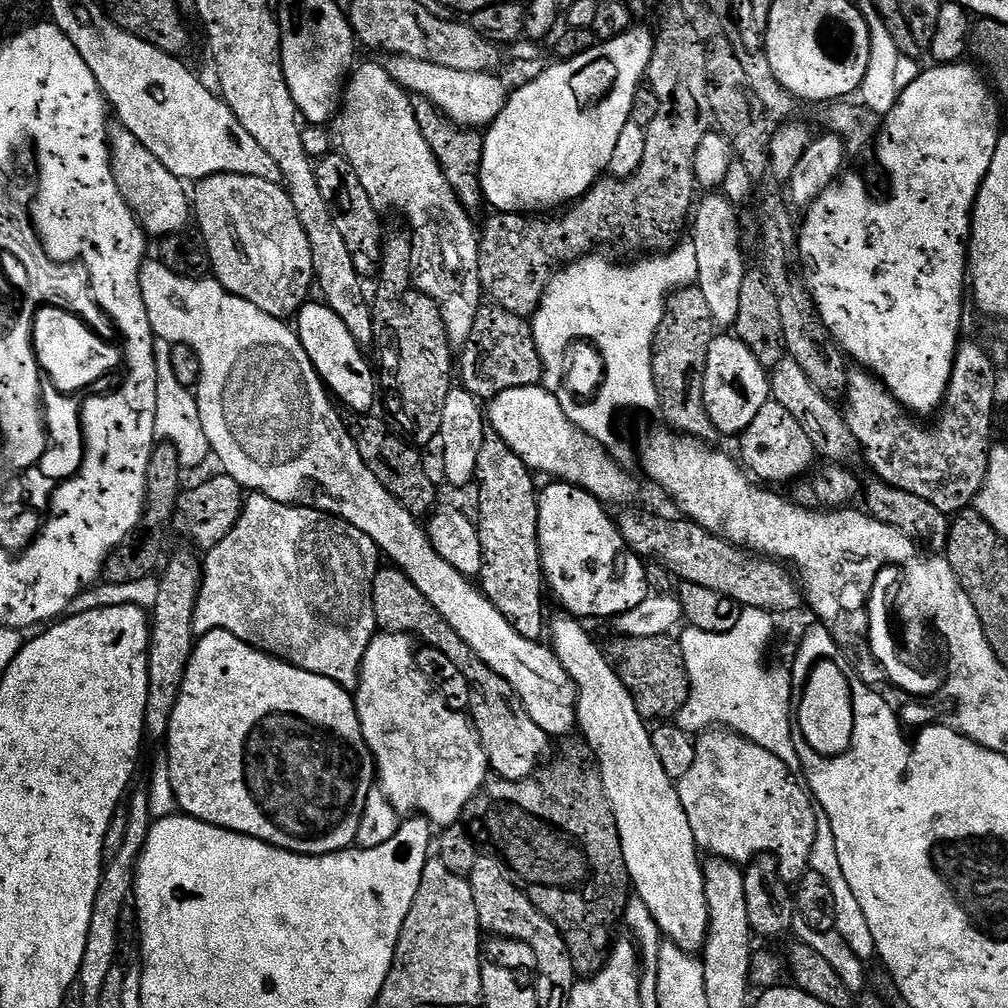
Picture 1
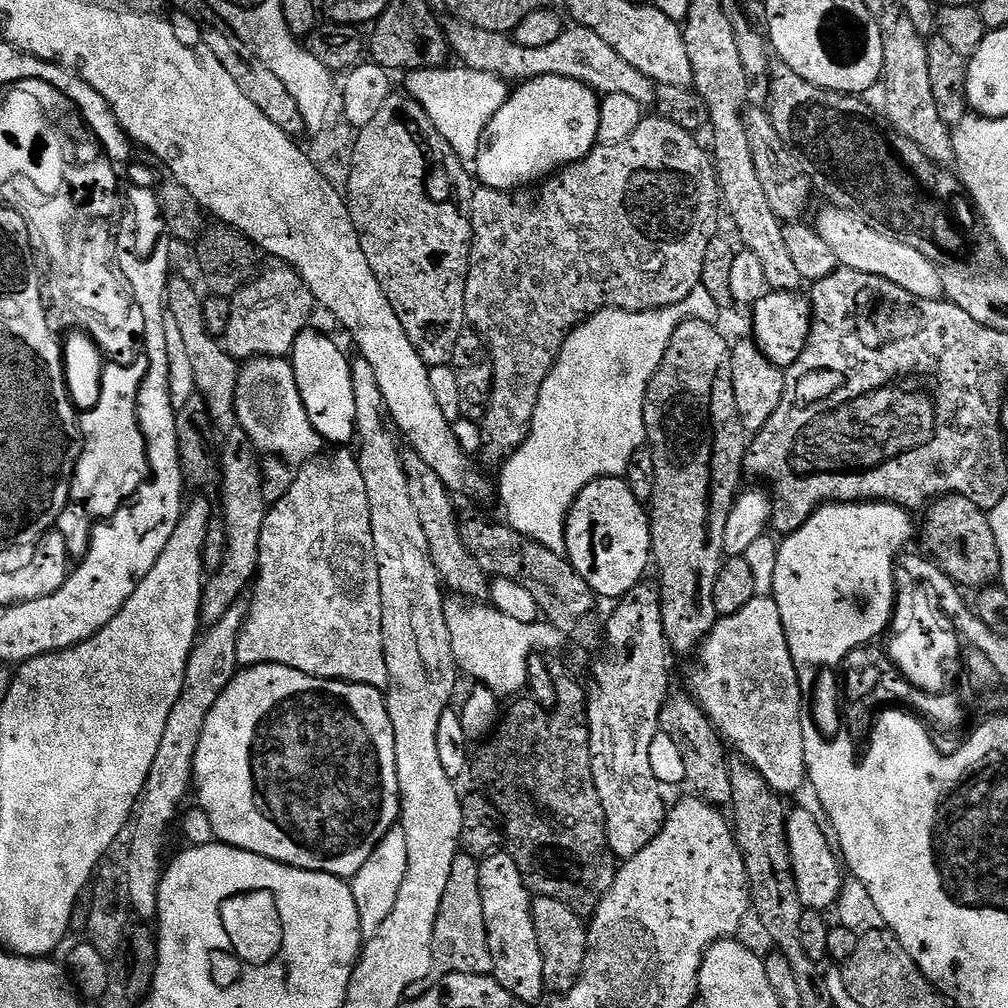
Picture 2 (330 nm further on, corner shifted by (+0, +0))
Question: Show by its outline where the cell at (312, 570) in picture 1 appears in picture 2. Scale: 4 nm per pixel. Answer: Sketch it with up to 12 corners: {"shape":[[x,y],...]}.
{"shape":[[357,453],[262,526],[242,666],[388,687]]}

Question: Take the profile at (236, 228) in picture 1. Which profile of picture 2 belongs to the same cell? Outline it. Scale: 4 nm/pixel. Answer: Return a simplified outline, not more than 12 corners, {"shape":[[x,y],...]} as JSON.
{"shape":[[265,267],[231,297],[222,344],[238,362],[287,357],[312,291]]}

